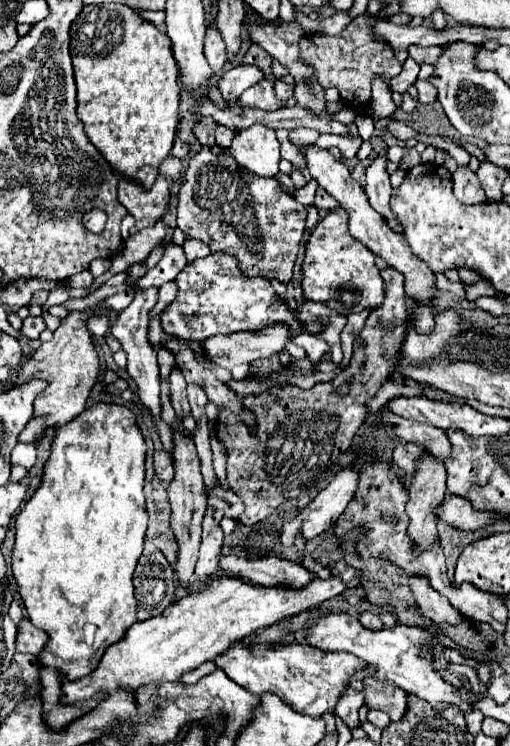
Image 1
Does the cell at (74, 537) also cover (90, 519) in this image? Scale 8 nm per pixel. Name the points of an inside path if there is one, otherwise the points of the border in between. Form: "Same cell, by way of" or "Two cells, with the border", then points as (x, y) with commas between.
Same cell, by way of (77, 525)

